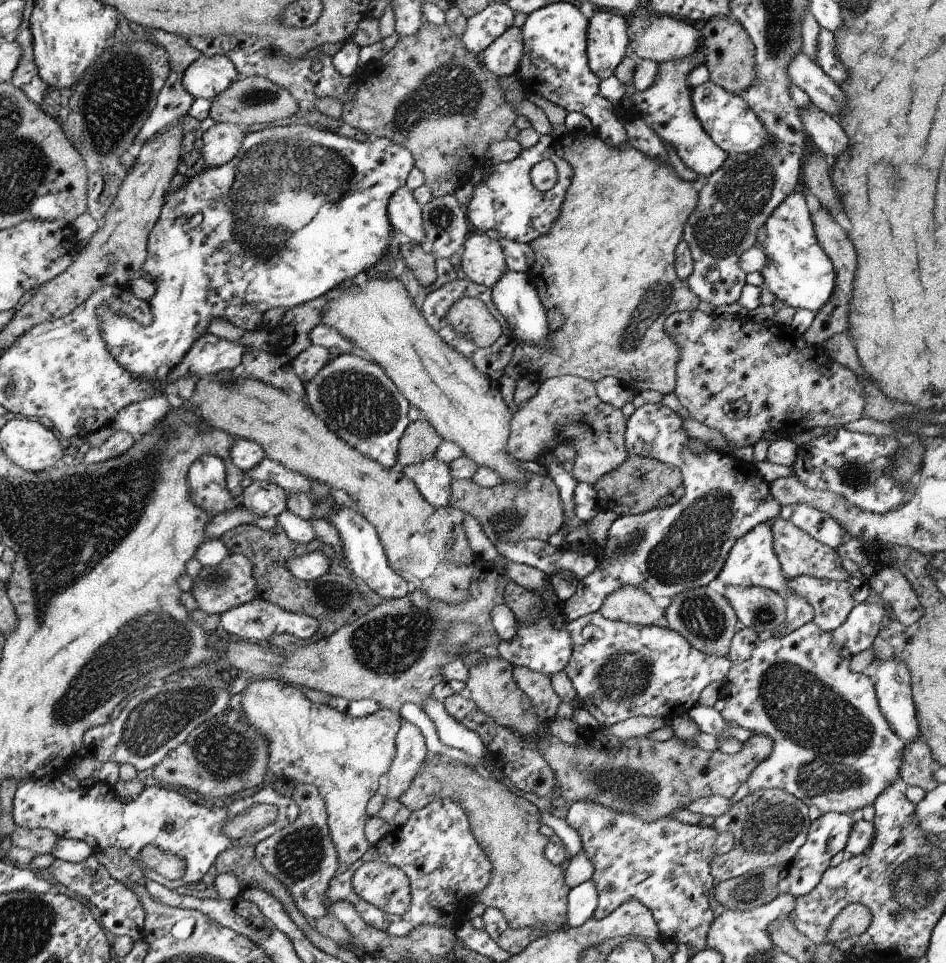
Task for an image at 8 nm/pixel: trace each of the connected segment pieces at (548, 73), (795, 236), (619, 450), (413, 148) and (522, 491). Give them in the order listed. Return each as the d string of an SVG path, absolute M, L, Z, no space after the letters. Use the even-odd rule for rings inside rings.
M558 1L531 12L521 26L524 56L515 74L526 95L540 94L566 112L582 112L590 119L600 140L610 146L628 142L625 123L614 112L614 105L599 93L601 79L590 70L587 55L588 20L576 3Z
M794 191L788 195L788 198L770 214L766 224L758 230L754 246L766 252L766 264L760 270L766 288L786 307L807 308L812 312L818 312L834 294L834 265L826 256L826 251L818 246L805 193Z
M574 375L552 377L541 382L538 392L513 413L507 449L515 460L538 461L556 444L567 442L576 450L573 476L594 486L604 474L616 470L629 455L625 445L627 416L621 409L602 402L591 380Z
M426 19L422 22L422 26L416 34L400 36L396 45L387 52L385 56L382 56L381 59L373 59L368 62L353 83L354 86L356 86L356 94L354 94L354 100L352 100L352 102L343 104L343 121L357 128L371 139L384 137L394 140L396 144L402 144L404 148L407 148L413 156L415 167L424 173L424 185L431 188L434 196L454 195L458 188L469 182L469 174L472 168L484 168L486 164L489 163L486 156L488 146L490 146L490 144L493 145L494 142L498 142L498 140L506 140L508 129L514 124L514 120L517 118L514 108L512 108L512 106L508 104L508 100L506 100L506 92L500 88L500 77L494 76L494 74L486 68L485 64L480 64L480 62L476 60L474 53L471 53L464 46L461 36L449 31L447 27L434 27L433 23Z
M529 472L528 479L528 486L510 482L493 487L478 486L472 479L453 479L453 494L449 504L477 518L486 536L493 543L499 539L501 542L513 543L528 538L547 541L564 524L562 499L558 486L547 474L543 476Z

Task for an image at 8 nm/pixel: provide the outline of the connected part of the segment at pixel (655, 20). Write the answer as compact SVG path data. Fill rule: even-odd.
M636 16L632 17L632 22L627 28L630 37L629 54L638 60L650 58L657 63L668 60L686 58L696 52L696 48L702 43L700 30L690 24L686 24L682 19L670 16Z

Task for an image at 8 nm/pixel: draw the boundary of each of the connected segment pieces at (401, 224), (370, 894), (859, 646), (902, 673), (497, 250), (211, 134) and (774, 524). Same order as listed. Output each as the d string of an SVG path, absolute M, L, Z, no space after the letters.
M406 185L398 188L390 196L387 209L391 225L406 234L416 244L425 247L426 234L422 226L422 209L419 202L413 197L413 191Z
M368 861L357 868L353 876L353 889L357 895L391 915L402 915L411 904L410 881L396 865Z
M874 597L868 600L868 604L860 603L849 611L848 618L842 626L830 632L832 640L844 646L850 652L850 656L868 650L882 627L887 607Z
M882 660L882 662L875 664L871 673L875 679L875 689L882 716L886 718L891 729L902 737L906 746L912 744L914 740L920 737L920 728L913 701L912 681L908 666L904 662L896 662L896 660Z
M486 233L472 234L464 240L461 268L469 281L492 288L506 272L502 246Z
M215 123L202 135L200 165L205 168L218 168L232 160L242 146L245 134L237 124Z
M779 516L771 522L771 528L774 536L774 552L780 561L783 573L788 578L804 575L822 579L849 579L849 573L842 566L842 559L835 549L814 540L804 530L800 530L797 526Z

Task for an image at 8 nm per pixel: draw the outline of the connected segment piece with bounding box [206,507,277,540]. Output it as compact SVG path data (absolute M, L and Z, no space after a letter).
M246 507L234 508L230 512L213 516L212 520L206 524L206 534L208 534L208 538L218 540L226 531L232 530L236 526L240 526L240 524L248 524L266 530L274 528L277 524L277 519L275 517L256 516Z

